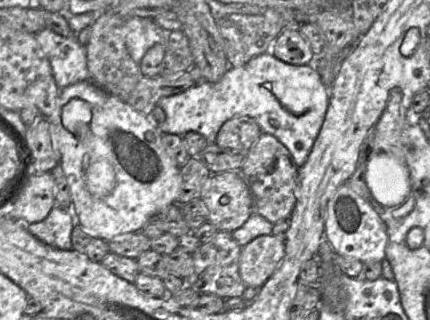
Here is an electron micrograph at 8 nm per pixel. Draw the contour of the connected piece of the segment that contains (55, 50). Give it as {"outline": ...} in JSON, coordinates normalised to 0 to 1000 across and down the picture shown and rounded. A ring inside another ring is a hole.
{"outline":[[[102,88],[81,106],[81,119],[116,194],[123,241],[140,278],[179,256],[209,253],[200,147],[181,131],[179,109],[149,116]]]}

